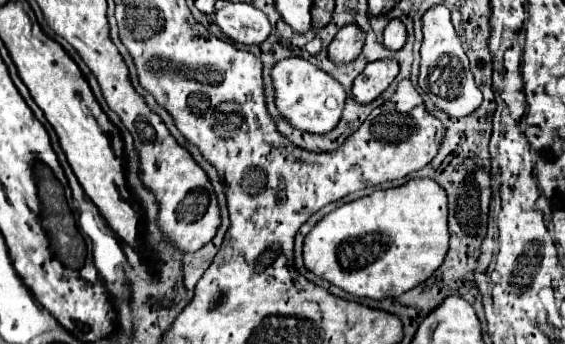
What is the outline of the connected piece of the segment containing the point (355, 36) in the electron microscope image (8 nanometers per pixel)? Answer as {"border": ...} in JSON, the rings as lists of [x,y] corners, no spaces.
{"border":[[[356,25],[342,27],[328,47],[328,57],[334,65],[346,65],[354,61],[364,45],[364,33]]]}

